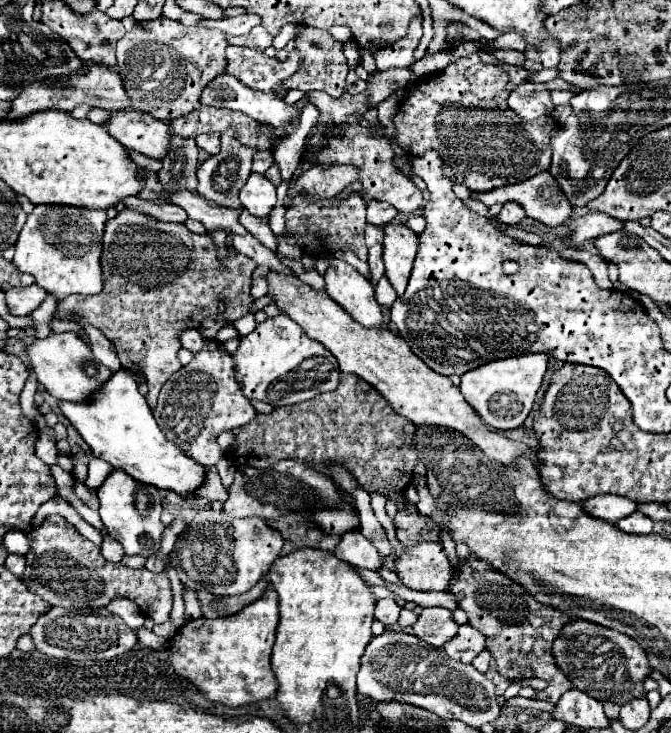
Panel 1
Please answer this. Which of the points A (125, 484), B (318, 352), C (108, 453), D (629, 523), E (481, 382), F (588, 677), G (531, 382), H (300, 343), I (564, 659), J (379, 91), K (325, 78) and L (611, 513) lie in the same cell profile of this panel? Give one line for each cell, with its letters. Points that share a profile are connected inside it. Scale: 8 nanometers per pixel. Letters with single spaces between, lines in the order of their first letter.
A
B H
C
D
E G
F I
J
K
L

